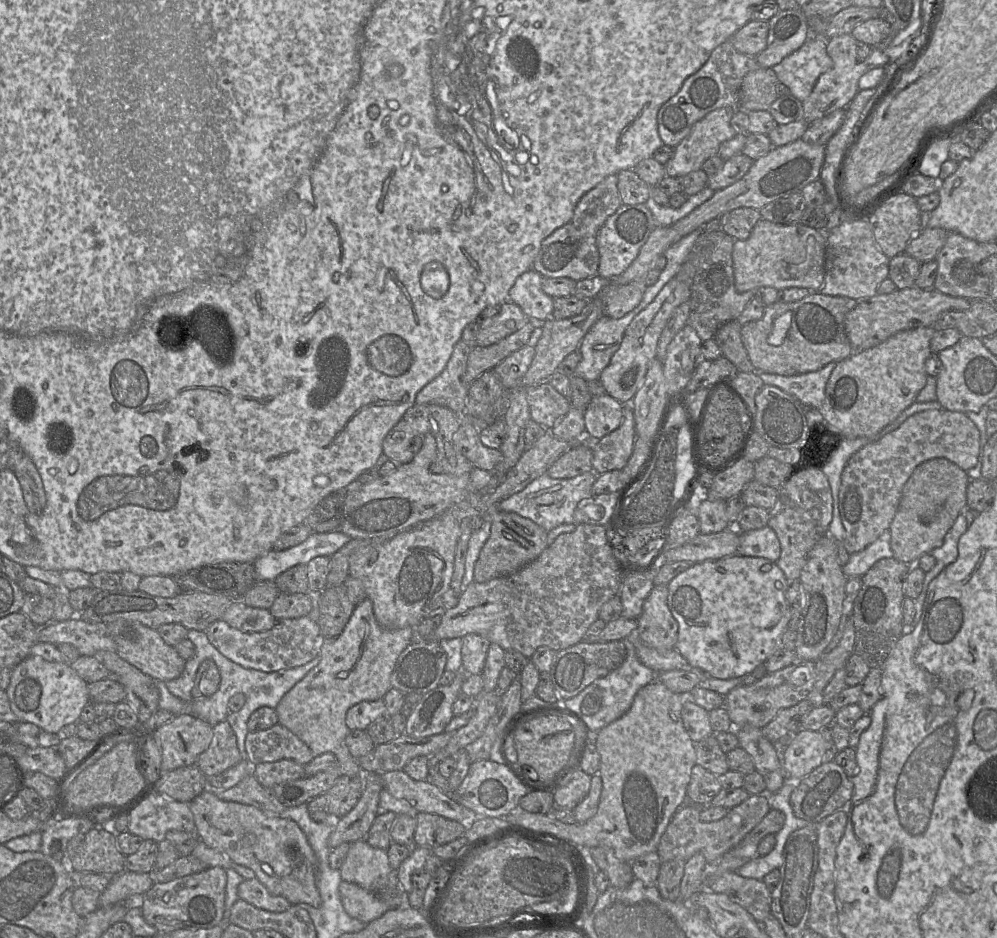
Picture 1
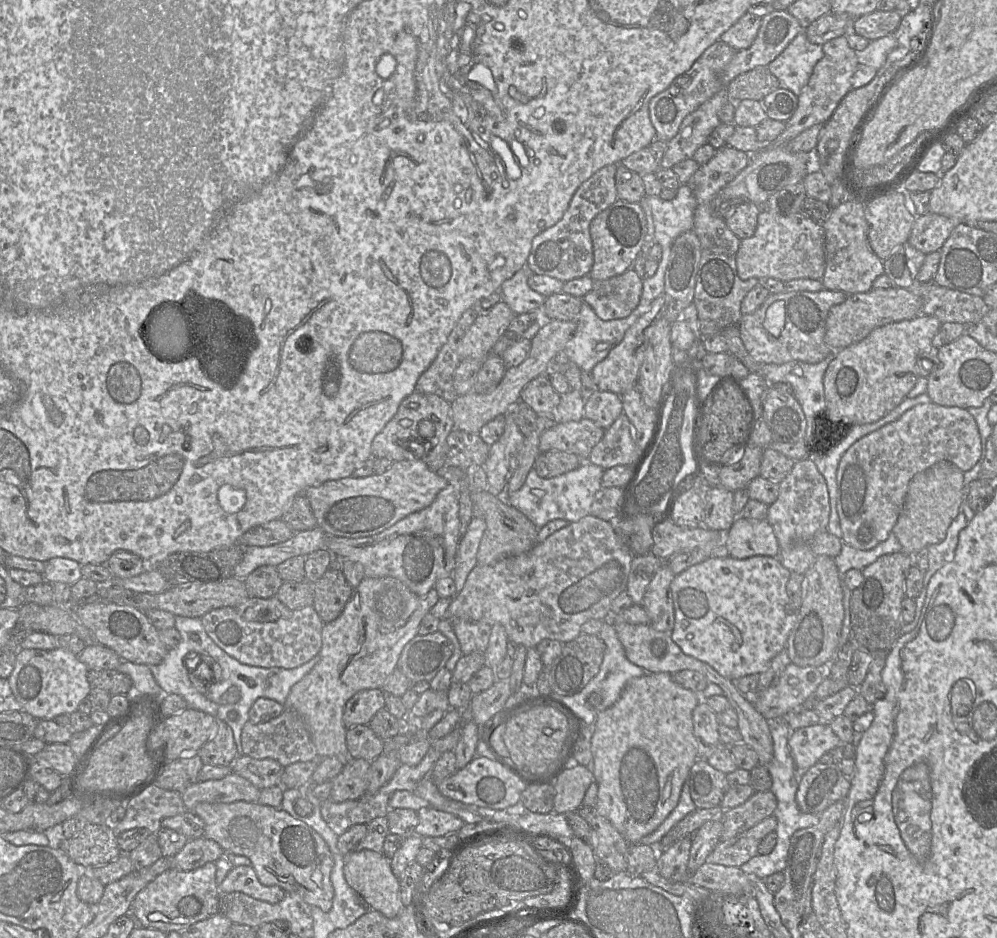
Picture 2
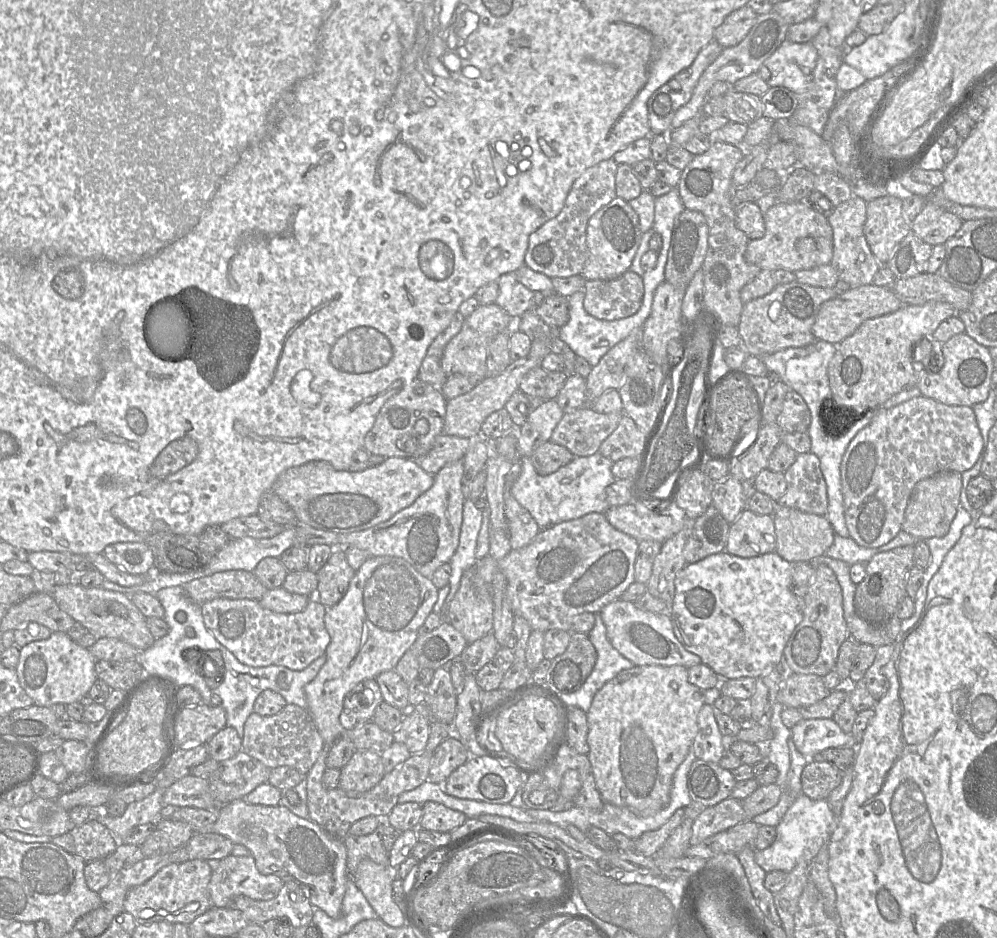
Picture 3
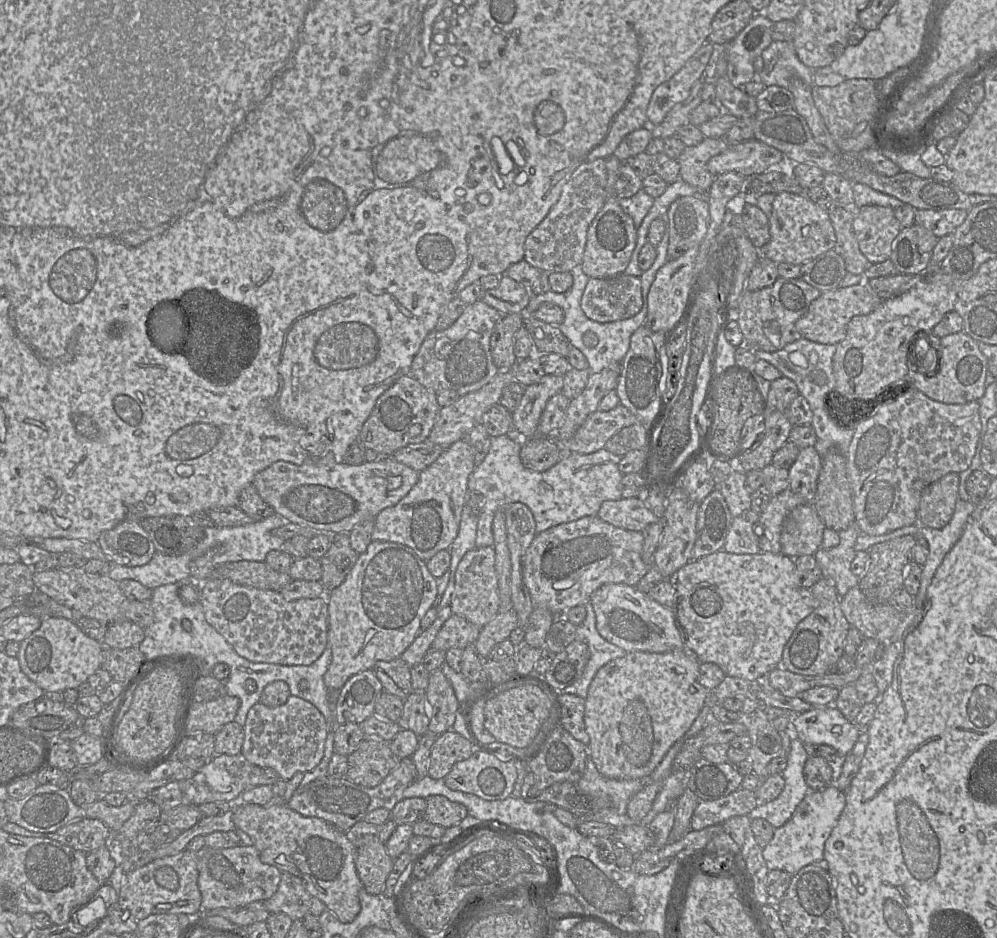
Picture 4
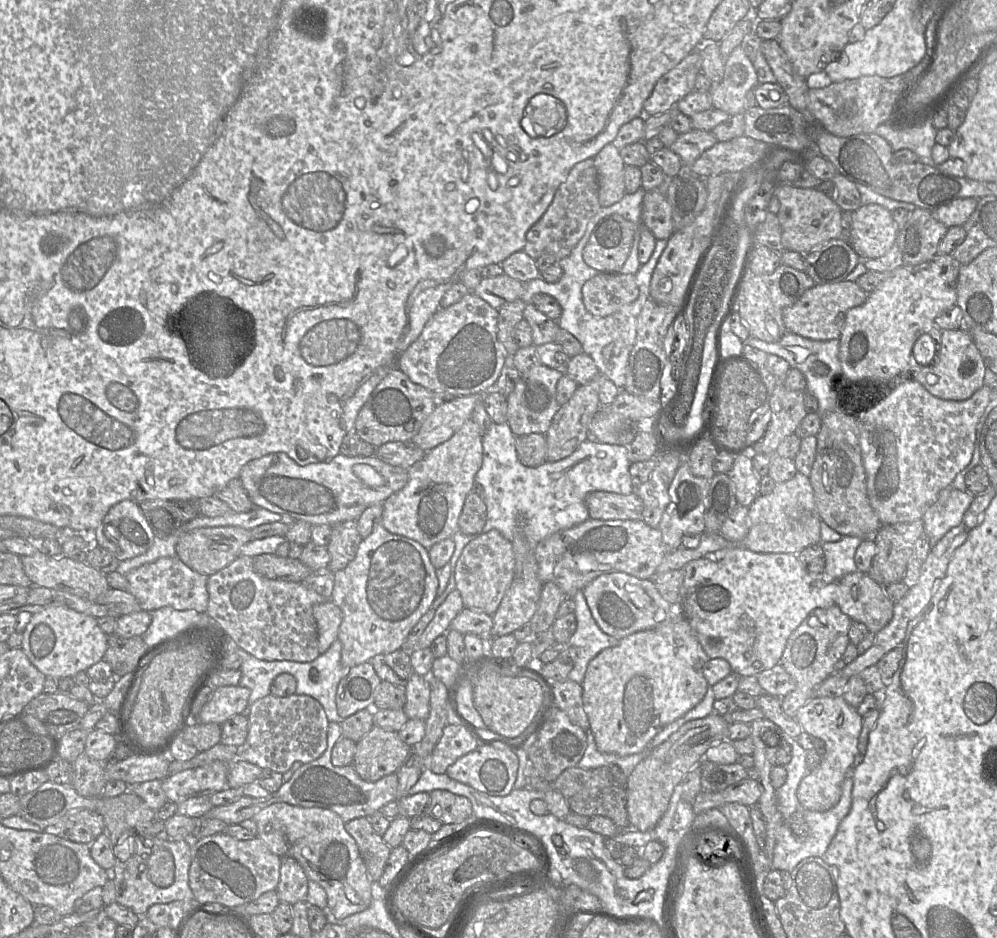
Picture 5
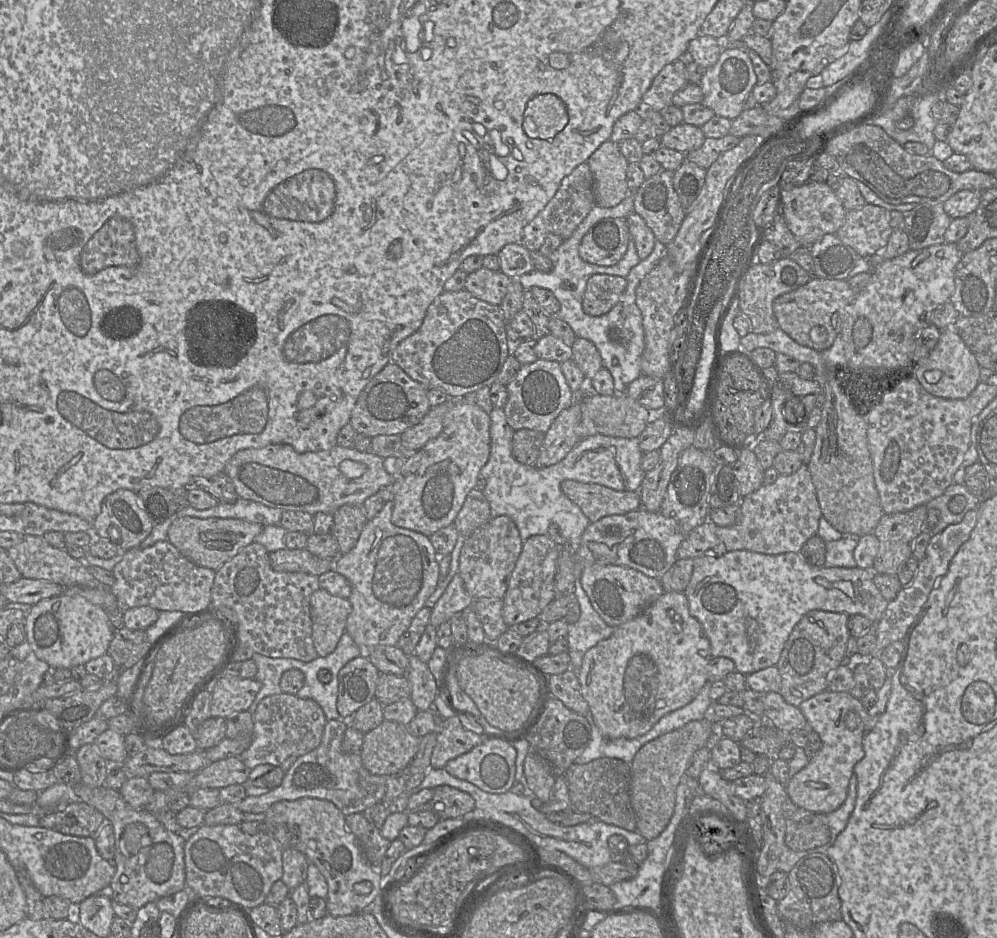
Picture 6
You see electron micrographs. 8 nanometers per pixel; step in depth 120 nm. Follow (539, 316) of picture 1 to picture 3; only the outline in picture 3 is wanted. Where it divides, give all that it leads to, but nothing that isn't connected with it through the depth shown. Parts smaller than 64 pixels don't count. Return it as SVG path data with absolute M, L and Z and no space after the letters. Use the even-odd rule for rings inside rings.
M516 273L503 274L497 280L499 294L495 304L504 309L514 320L527 312L534 292L520 283Z

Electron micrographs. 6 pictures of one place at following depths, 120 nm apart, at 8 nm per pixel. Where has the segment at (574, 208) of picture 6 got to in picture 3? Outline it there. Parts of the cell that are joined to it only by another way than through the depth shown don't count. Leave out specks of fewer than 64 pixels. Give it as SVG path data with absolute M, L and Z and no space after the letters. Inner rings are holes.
M613 158L586 169L573 183L560 213L532 232L525 254L525 265L550 278L581 275L588 259L587 225L601 207L616 197L615 178L619 164Z

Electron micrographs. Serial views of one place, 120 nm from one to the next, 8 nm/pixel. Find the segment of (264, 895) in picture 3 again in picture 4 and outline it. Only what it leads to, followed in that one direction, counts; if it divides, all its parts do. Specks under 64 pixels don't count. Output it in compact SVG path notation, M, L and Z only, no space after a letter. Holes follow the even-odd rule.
M254 845L216 849L204 846L196 852L198 887L202 897L201 911L231 908L271 898L278 889L282 872L263 863Z

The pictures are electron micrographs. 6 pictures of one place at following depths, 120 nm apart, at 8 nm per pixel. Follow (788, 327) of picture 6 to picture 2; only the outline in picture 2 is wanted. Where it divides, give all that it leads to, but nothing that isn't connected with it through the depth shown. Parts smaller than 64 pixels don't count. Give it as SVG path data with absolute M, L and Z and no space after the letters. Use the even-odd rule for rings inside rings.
M872 288L868 292L848 295L847 299L831 307L826 319L825 343L834 351L841 350L866 338L875 328L915 318L922 313L923 301L906 288Z

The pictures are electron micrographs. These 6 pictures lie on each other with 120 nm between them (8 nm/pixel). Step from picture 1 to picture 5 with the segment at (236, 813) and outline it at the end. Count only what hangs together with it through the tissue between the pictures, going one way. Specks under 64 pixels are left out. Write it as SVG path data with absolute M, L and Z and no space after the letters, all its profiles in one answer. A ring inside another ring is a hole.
M274 803L252 818L257 826L257 837L270 851L280 858L294 858L303 868L308 880L318 883L327 894L328 914L344 919L369 907L376 893L374 883L369 879L366 866L359 853L356 841L346 831L345 823L335 812L319 807L301 807L287 803Z

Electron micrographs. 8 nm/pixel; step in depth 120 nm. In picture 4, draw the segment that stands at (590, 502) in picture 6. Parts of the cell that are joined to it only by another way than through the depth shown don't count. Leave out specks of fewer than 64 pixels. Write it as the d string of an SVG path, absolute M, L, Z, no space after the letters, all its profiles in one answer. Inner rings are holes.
M641 497L604 501L597 516L615 527L640 532L658 520Z

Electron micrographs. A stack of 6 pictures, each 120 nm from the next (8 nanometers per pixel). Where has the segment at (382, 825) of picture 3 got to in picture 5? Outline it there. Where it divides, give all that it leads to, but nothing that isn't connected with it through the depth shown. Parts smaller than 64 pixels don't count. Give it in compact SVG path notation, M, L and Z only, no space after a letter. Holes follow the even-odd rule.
M367 817L355 818L345 823L345 829L356 841L369 879L374 885L377 884L392 848L375 832Z

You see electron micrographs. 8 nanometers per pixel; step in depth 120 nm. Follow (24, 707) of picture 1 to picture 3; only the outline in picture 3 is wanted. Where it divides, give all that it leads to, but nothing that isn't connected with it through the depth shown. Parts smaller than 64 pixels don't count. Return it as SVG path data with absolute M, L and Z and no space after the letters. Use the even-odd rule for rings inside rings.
M52 632L49 638L32 641L20 648L16 674L26 694L39 706L68 705L89 693L97 680L96 660L89 649L70 639L65 632Z

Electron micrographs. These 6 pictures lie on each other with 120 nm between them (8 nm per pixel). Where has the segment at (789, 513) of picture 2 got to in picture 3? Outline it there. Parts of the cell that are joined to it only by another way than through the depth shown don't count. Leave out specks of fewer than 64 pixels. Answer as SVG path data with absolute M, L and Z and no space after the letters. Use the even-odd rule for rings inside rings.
M798 454L794 463L784 472L784 476L787 487L777 501L778 507L827 516L827 486L820 469L820 461L815 454Z

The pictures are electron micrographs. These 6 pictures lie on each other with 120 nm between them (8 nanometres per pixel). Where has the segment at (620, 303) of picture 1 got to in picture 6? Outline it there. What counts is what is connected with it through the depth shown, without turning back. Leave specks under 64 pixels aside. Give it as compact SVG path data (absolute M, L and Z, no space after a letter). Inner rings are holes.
M609 274L590 276L582 299L584 312L592 316L606 314L618 303L626 286L625 277Z

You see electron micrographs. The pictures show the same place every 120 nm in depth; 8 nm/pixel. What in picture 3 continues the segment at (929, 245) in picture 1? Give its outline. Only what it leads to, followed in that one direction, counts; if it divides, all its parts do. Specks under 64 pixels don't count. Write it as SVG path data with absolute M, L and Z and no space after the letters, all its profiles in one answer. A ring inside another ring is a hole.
M926 203L911 224L912 231L931 246L945 244L961 228L963 220L940 207Z

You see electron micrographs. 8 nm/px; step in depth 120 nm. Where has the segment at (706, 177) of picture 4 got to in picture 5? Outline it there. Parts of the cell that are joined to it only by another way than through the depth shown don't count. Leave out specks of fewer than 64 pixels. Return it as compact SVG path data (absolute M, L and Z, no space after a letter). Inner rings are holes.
M692 129L687 133L678 134L670 149L680 157L685 167L690 167L703 152L717 142L711 132Z

